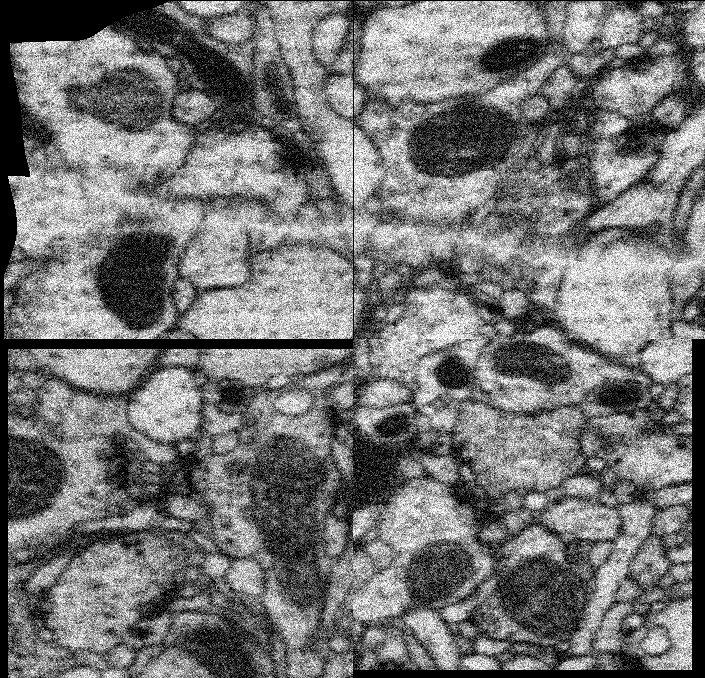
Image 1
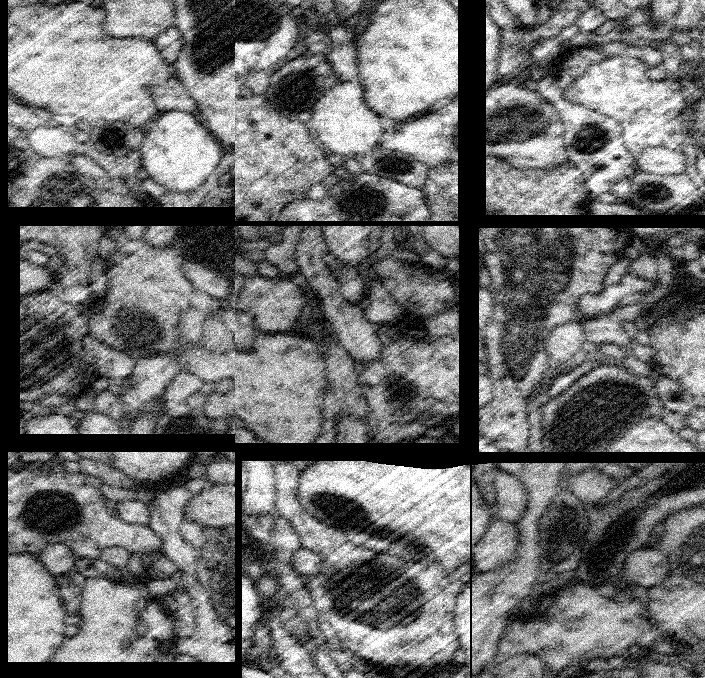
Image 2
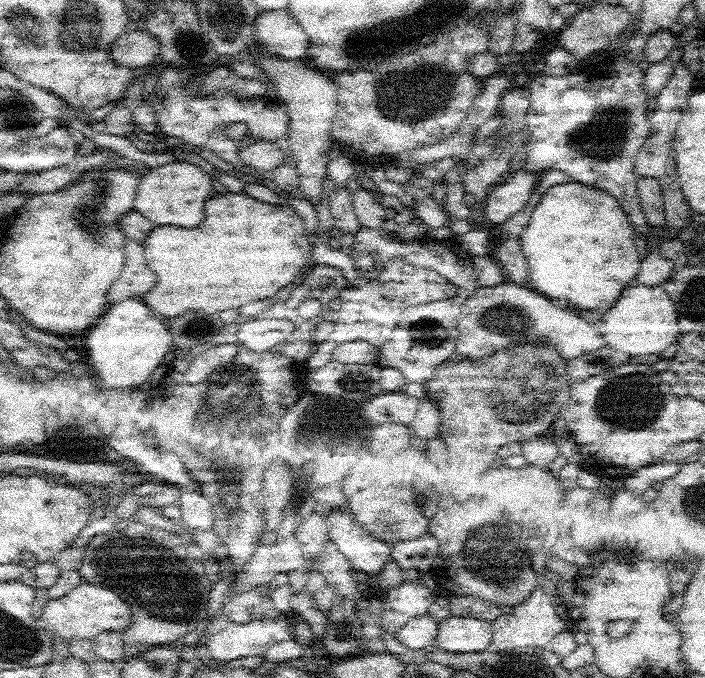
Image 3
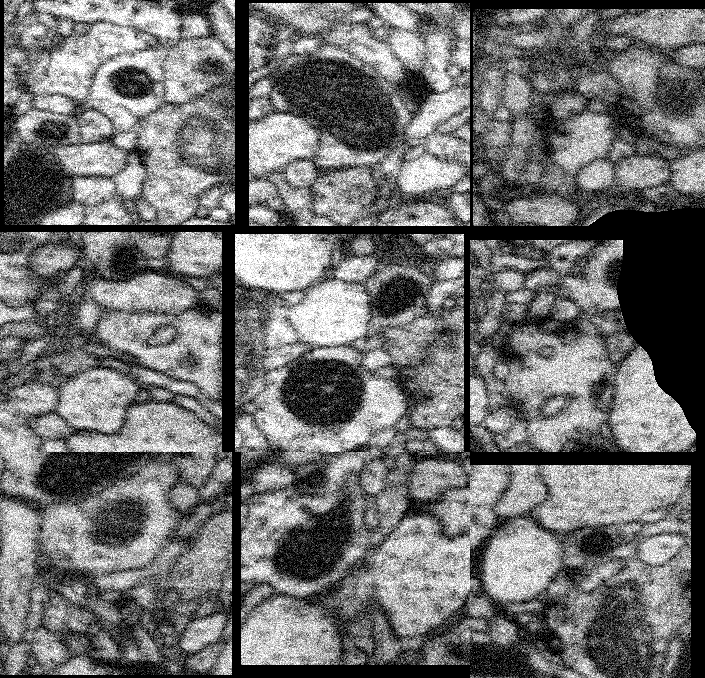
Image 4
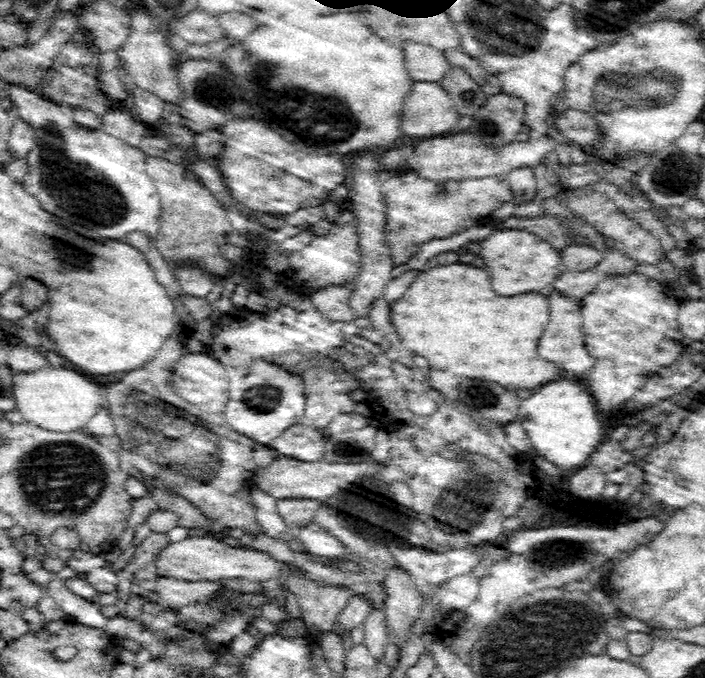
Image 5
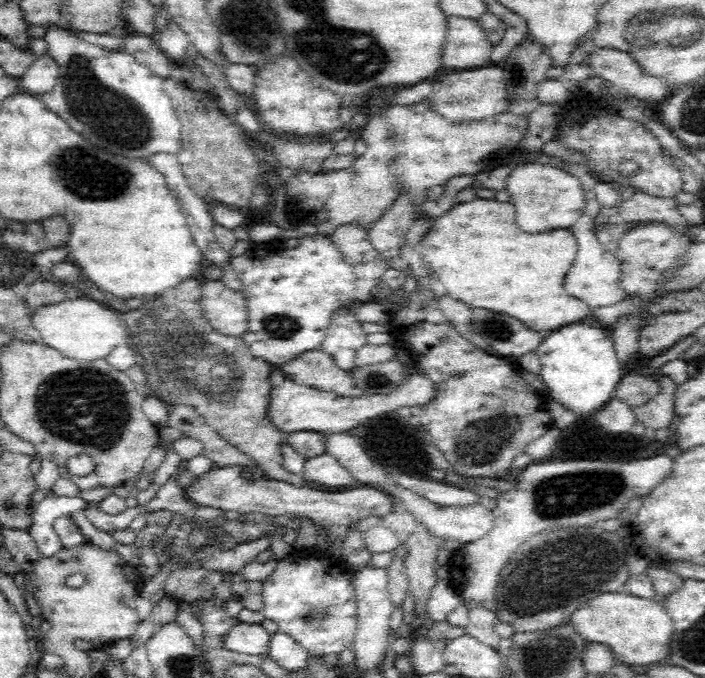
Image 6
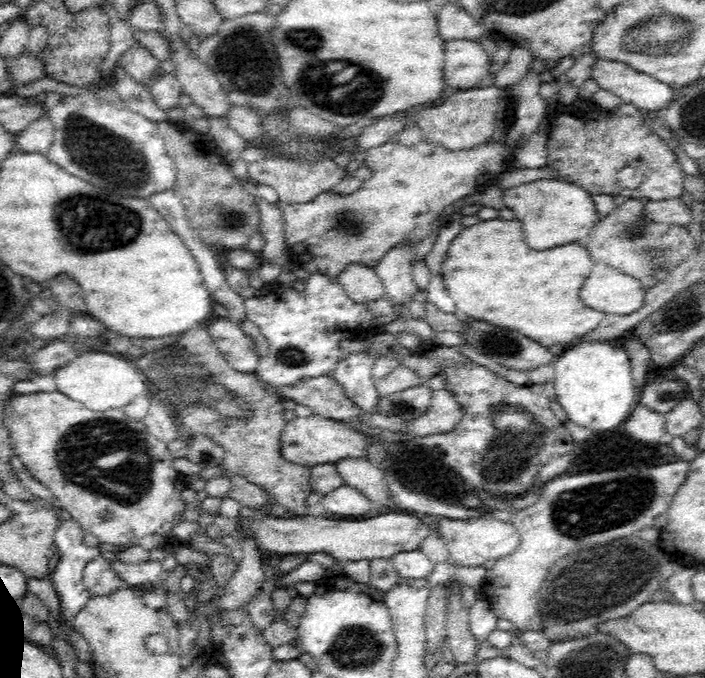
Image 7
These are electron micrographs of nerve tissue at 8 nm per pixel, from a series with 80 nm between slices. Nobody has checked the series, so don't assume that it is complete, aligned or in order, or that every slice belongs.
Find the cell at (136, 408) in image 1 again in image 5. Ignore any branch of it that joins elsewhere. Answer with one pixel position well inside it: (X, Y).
(561, 420)

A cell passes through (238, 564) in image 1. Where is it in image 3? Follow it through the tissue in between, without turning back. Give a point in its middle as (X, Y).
(197, 513)

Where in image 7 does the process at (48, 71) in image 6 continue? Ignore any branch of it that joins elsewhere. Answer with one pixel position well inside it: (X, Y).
(37, 139)

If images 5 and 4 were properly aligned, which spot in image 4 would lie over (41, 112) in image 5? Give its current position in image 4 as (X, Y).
(356, 460)

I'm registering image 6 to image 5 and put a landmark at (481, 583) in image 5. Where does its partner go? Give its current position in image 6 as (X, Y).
(499, 517)

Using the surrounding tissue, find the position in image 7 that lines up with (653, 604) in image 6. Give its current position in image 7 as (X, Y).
(688, 609)

